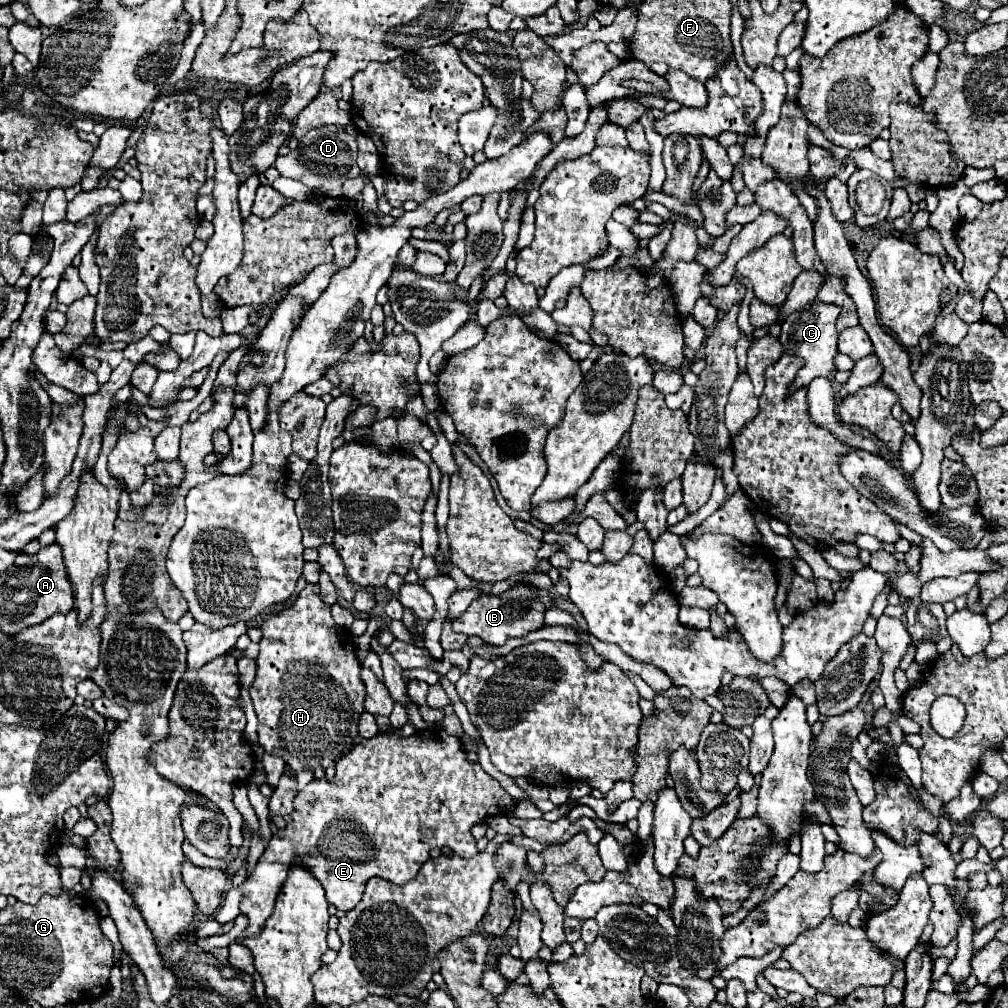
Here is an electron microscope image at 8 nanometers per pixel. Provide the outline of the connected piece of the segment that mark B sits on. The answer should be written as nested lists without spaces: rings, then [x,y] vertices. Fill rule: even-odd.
[[[517,584],[499,596],[485,594],[485,596],[479,596],[477,600],[473,600],[473,604],[469,604],[469,608],[461,614],[461,618],[457,618],[453,622],[453,630],[463,632],[467,636],[479,636],[487,644],[503,646],[509,638],[523,638],[529,632],[543,628],[545,610],[547,610],[547,606],[539,600],[535,586]]]

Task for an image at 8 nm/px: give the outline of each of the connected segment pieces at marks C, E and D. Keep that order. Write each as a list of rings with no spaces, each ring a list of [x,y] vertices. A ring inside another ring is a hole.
[[[813,300],[809,306],[793,312],[783,324],[779,342],[783,346],[783,352],[801,356],[805,360],[805,366],[797,372],[793,384],[789,386],[789,392],[799,390],[801,386],[807,386],[817,376],[829,376],[833,372],[833,358],[837,354],[837,332],[835,332],[835,320],[839,316],[841,308],[837,304],[823,304],[819,300]]]
[[[427,728],[427,730],[423,730],[423,732],[415,732],[415,734],[409,736],[409,738],[401,738],[401,736],[397,736],[395,732],[391,732],[391,730],[389,730],[389,732],[379,732],[377,736],[373,736],[373,738],[369,738],[369,740],[361,740],[347,756],[343,756],[343,758],[337,762],[335,770],[337,770],[337,772],[335,772],[335,778],[333,778],[333,780],[327,780],[327,778],[313,780],[311,784],[307,784],[307,786],[295,796],[295,802],[293,802],[293,804],[295,804],[295,810],[293,810],[293,814],[291,814],[291,820],[287,822],[287,828],[285,828],[285,830],[277,830],[277,832],[273,834],[273,838],[269,840],[269,846],[265,848],[263,856],[261,856],[259,862],[257,862],[257,868],[255,868],[253,874],[241,884],[243,894],[245,894],[245,898],[243,898],[243,902],[241,902],[241,912],[249,916],[249,926],[247,926],[247,930],[245,930],[247,934],[257,934],[257,932],[263,928],[261,924],[265,924],[265,920],[273,914],[273,902],[275,902],[275,898],[279,896],[279,892],[281,892],[281,888],[283,888],[283,882],[285,882],[285,878],[287,878],[287,872],[289,872],[293,860],[303,862],[303,866],[321,882],[321,886],[323,886],[325,892],[327,892],[329,904],[335,904],[337,910],[347,912],[347,910],[353,910],[355,904],[361,900],[361,896],[363,896],[363,892],[365,892],[365,884],[367,884],[367,880],[369,880],[371,876],[381,876],[381,878],[385,878],[385,880],[389,880],[389,882],[393,882],[393,884],[407,884],[407,882],[411,882],[411,880],[417,876],[421,864],[423,864],[425,860],[429,860],[429,852],[431,852],[433,848],[451,848],[457,856],[473,858],[473,856],[477,854],[477,844],[475,844],[475,838],[473,838],[473,834],[471,834],[471,828],[473,828],[475,824],[479,824],[479,822],[491,818],[491,816],[505,814],[507,810],[511,810],[511,808],[517,804],[515,798],[513,798],[511,794],[507,794],[507,792],[503,790],[503,786],[501,786],[495,778],[491,778],[491,776],[481,768],[479,762],[469,762],[469,760],[467,760],[467,752],[463,750],[461,740],[459,740],[457,736],[447,734],[443,728]]]
[[[331,124],[331,126],[315,128],[315,130],[307,132],[307,136],[301,138],[299,146],[293,152],[289,152],[287,156],[277,156],[275,168],[279,170],[281,176],[295,178],[309,188],[321,186],[323,194],[327,194],[327,196],[341,196],[343,180],[355,178],[361,174],[361,170],[357,166],[357,140],[343,126]]]

